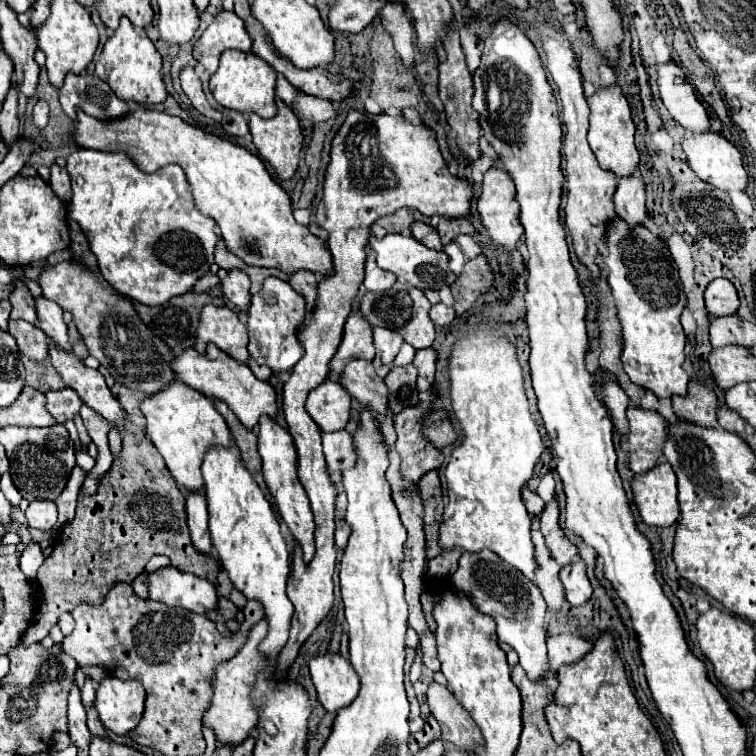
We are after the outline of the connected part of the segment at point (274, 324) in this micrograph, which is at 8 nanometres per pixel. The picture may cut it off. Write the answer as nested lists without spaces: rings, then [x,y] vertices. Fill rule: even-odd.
[[[271,276],[263,282],[263,288],[253,294],[251,308],[247,314],[249,354],[255,358],[257,364],[265,364],[273,372],[289,372],[305,354],[295,336],[297,326],[305,318],[305,298],[295,292],[285,280]]]

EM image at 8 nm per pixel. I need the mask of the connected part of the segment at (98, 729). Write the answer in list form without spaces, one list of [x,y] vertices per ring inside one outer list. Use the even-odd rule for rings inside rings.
[[[93,706],[87,708],[87,726],[89,726],[89,730],[91,730],[93,736],[103,736],[103,738],[107,738],[107,730],[103,728],[103,724],[101,724],[101,720],[99,720],[99,716],[97,716],[97,710],[95,710]]]

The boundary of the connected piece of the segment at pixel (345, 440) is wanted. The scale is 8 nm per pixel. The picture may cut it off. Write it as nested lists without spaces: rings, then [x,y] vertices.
[[[347,430],[325,432],[323,452],[329,464],[329,474],[341,472],[347,466],[351,466],[351,462],[355,462],[355,454],[351,454],[351,434]]]

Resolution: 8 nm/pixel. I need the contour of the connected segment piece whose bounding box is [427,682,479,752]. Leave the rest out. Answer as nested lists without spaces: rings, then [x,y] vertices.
[[[431,682],[427,690],[427,704],[431,716],[441,726],[441,738],[457,748],[471,752],[471,742],[479,738],[479,728],[475,726],[475,722],[471,722],[471,716],[467,714],[467,710],[463,710],[451,690],[443,684]]]

